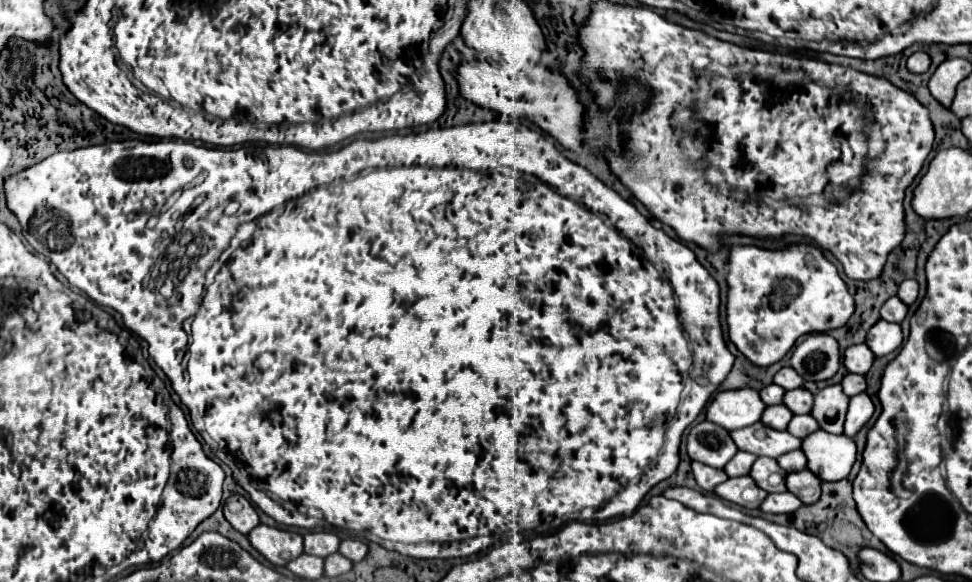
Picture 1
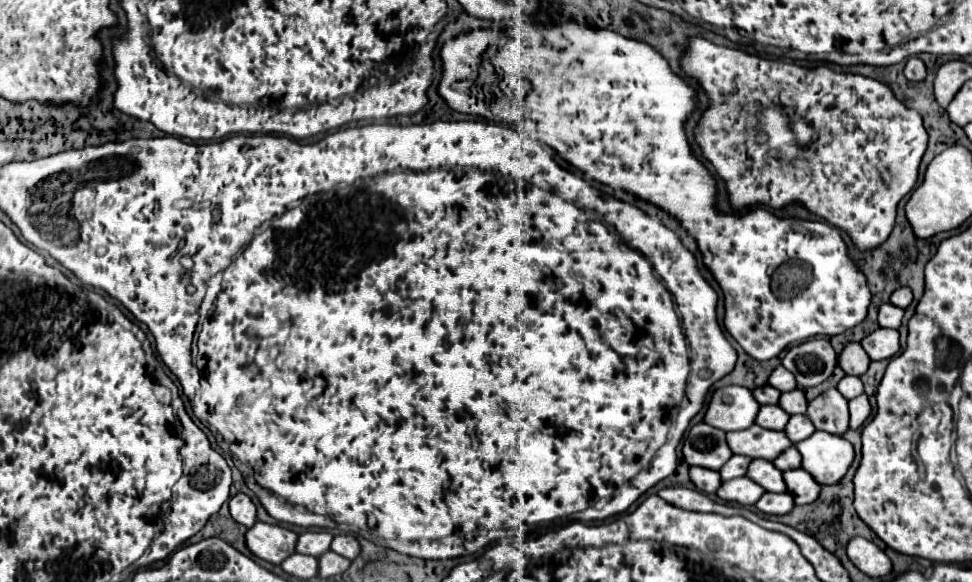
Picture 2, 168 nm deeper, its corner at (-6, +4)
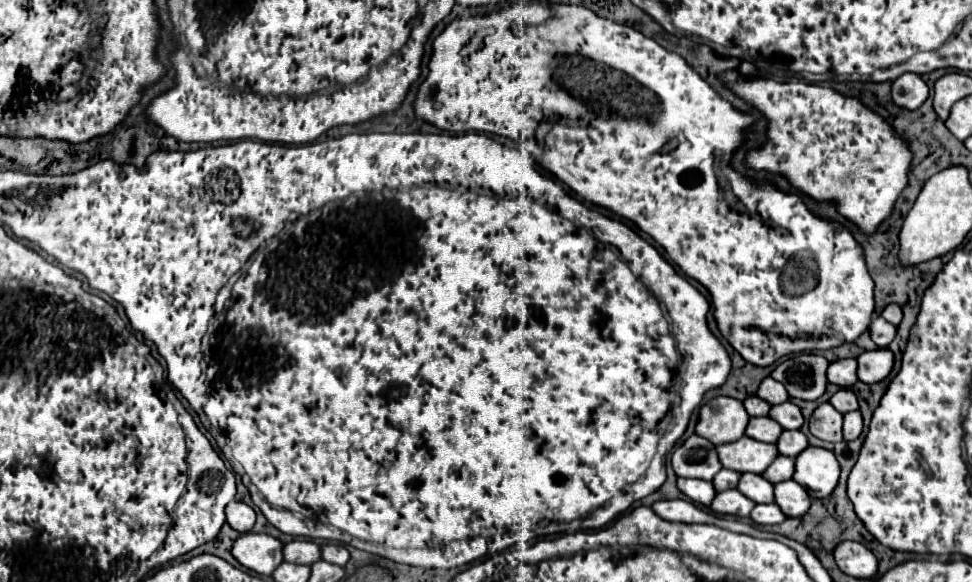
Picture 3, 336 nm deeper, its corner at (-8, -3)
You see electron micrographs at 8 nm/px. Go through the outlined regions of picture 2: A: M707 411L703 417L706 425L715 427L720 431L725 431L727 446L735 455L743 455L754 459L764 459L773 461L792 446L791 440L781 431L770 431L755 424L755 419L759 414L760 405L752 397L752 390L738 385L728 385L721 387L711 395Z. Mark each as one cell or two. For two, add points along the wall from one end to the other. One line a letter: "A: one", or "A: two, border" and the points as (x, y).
A: two, border (754, 424), (739, 429), (725, 433)

